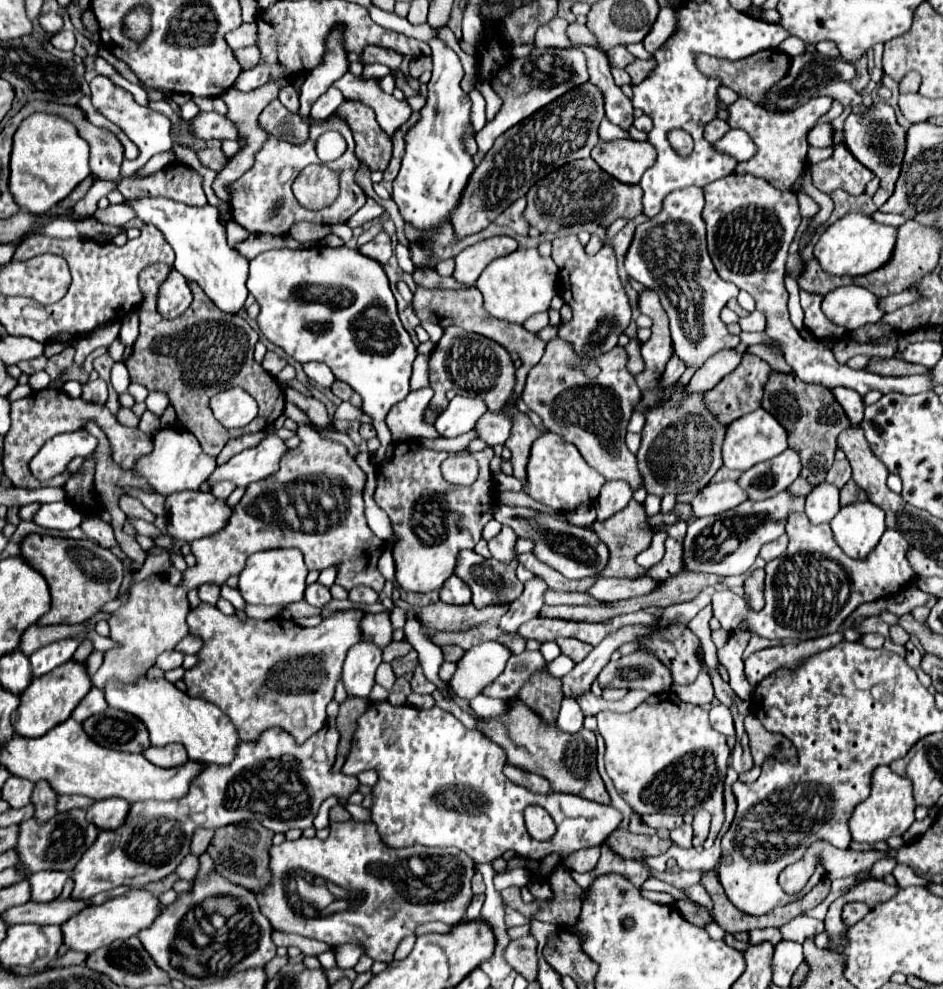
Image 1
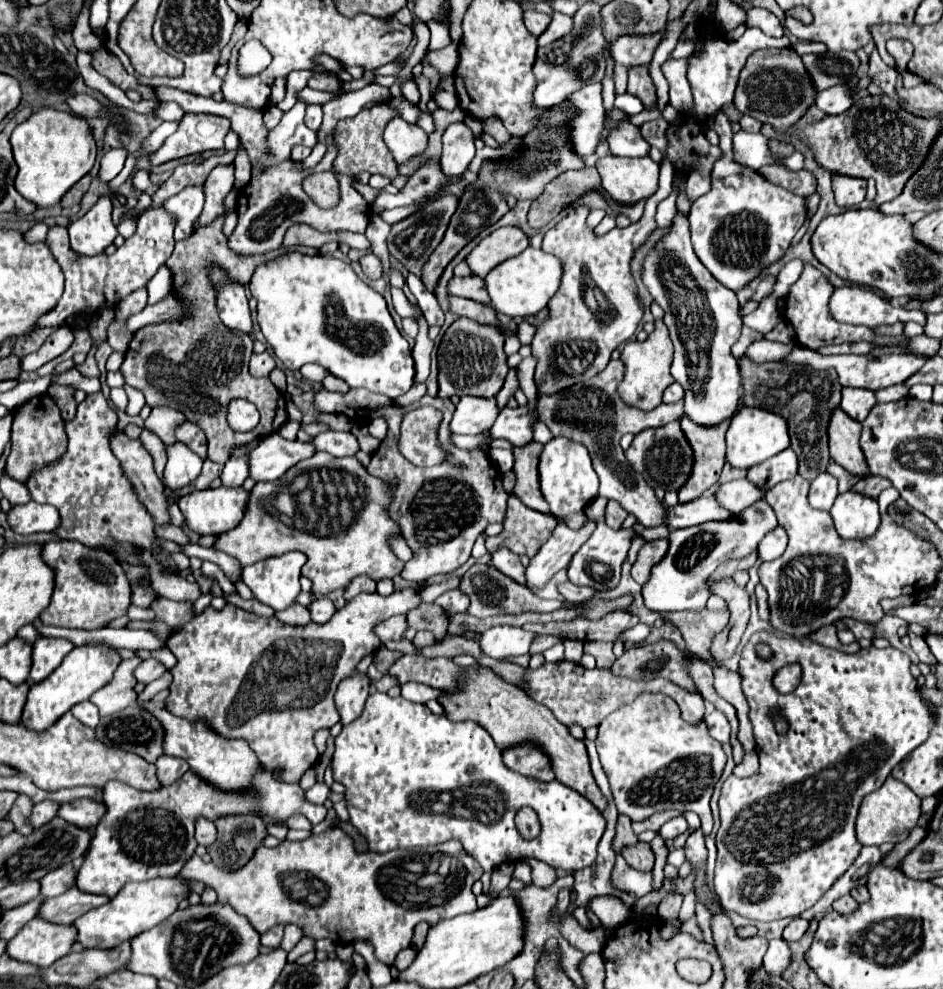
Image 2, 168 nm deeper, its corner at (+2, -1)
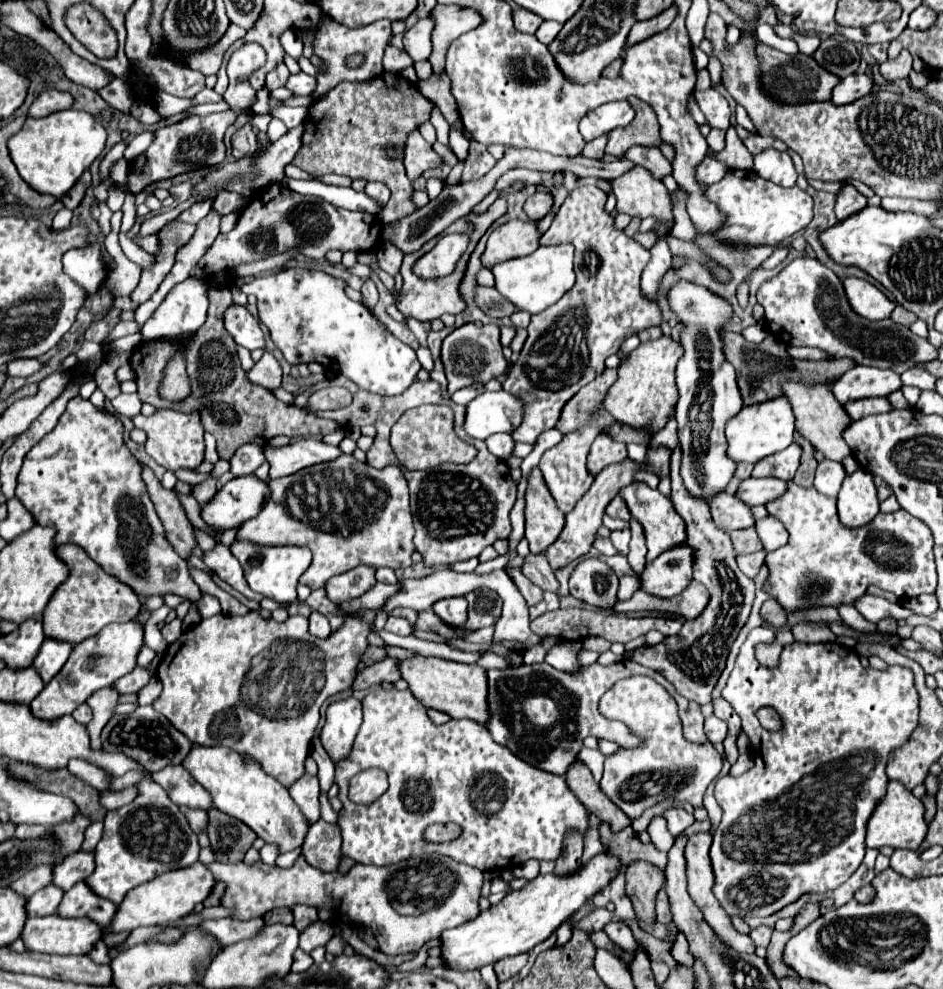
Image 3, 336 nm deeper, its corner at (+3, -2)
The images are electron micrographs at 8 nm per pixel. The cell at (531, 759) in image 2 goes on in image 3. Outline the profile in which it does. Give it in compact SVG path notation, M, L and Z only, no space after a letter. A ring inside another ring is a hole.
M619 661L613 665L589 665L581 669L581 675L569 675L553 669L547 663L539 665L519 665L509 669L489 669L487 671L487 685L489 685L489 721L485 723L491 737L499 743L517 753L529 765L537 765L549 773L565 775L569 765L579 757L583 749L583 739L595 735L599 739L615 741L625 749L639 747L643 743L641 737L633 735L627 725L621 721L609 721L597 713L597 703L605 691L609 691L617 681L627 679L631 675L647 675L661 685L667 685L667 691L677 699L678 713L683 726L683 737L691 743L705 743L707 737L703 733L703 715L699 705L679 697L675 687L661 677L657 671L643 667L633 661Z

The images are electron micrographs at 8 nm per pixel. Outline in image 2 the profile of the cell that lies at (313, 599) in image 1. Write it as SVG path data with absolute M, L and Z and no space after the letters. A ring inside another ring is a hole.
M326 596L316 598L316 600L308 606L308 610L310 610L312 622L316 622L316 624L324 624L324 622L326 622L326 620L330 620L330 616L336 612L336 608L334 608L332 600L330 600L330 598L326 598Z

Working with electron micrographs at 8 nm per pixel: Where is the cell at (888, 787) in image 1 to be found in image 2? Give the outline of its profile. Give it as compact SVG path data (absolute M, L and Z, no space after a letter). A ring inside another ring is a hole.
M888 776L878 790L874 790L862 800L856 820L856 838L862 846L880 846L884 842L896 844L908 838L918 818L920 818L920 798L904 782L896 780L894 776Z

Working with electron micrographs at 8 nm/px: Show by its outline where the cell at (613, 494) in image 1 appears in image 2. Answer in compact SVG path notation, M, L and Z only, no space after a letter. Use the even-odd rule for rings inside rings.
M588 520L582 528L572 530L564 524L558 524L548 542L538 550L538 554L530 560L526 570L526 584L530 590L542 590L550 578L568 566L570 556L578 552L578 548L592 536L596 528L594 520Z

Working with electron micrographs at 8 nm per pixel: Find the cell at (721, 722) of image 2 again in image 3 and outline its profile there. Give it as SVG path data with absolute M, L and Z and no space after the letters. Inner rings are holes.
M713 715L713 717L707 717L707 719L705 719L705 735L707 735L707 739L709 739L711 743L721 743L721 741L725 739L725 735L727 735L727 725L725 725L725 721L717 719L715 715Z

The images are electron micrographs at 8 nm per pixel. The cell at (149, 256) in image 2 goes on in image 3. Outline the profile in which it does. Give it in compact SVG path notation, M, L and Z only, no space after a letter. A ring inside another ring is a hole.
M201 201L201 203L195 203L191 209L187 209L179 219L181 221L189 221L189 223L199 223L209 211L211 211L209 201Z

